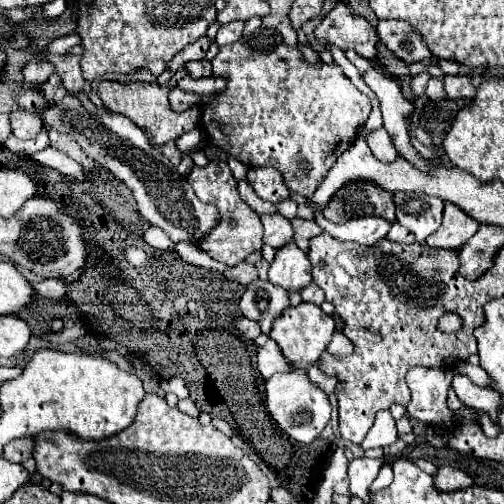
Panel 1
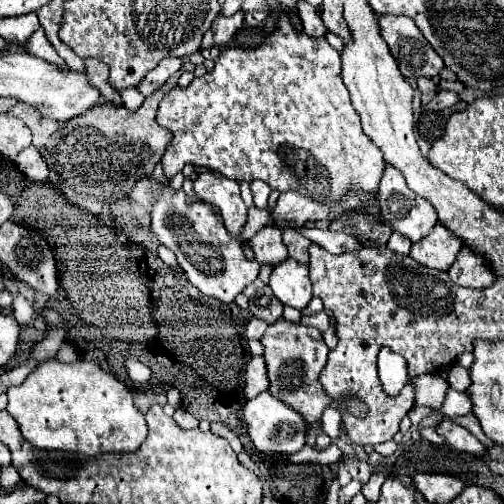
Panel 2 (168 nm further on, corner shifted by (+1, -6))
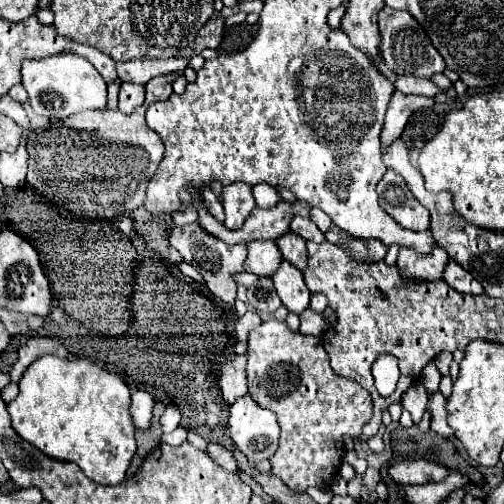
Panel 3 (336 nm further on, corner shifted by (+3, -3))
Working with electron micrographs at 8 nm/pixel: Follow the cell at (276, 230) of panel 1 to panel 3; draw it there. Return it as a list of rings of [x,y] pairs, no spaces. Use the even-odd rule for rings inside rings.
[[[274,241],[248,243],[248,259],[244,263],[244,271],[258,277],[270,277],[280,267],[280,263],[282,257]]]

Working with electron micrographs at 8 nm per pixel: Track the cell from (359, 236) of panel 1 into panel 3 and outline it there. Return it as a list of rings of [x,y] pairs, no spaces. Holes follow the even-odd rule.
[[[294,217],[290,223],[290,231],[300,235],[306,241],[314,241],[314,243],[324,243],[324,233],[314,225],[314,221],[308,221],[304,217]]]

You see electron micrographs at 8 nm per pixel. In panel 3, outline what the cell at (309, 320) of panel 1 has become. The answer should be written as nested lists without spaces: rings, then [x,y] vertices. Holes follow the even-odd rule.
[[[276,319],[264,321],[260,327],[248,333],[246,355],[248,395],[256,399],[260,407],[268,407],[272,413],[276,413],[280,423],[280,445],[276,449],[276,455],[270,457],[270,473],[288,485],[292,493],[304,493],[308,487],[326,489],[334,483],[342,465],[342,457],[346,453],[344,445],[340,447],[340,443],[344,443],[342,437],[360,437],[362,425],[372,417],[370,393],[358,383],[334,375],[320,337],[290,331],[286,323],[280,323]]]

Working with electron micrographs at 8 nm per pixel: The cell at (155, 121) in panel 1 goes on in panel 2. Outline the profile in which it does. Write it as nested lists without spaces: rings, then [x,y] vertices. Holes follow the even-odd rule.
[[[156,92],[148,96],[142,106],[136,112],[126,110],[126,106],[116,106],[116,104],[98,104],[86,114],[80,114],[78,118],[72,118],[70,122],[64,124],[44,146],[42,154],[50,166],[50,182],[62,190],[68,190],[68,200],[92,214],[100,214],[106,204],[118,202],[122,198],[128,198],[134,182],[138,178],[144,178],[152,174],[154,164],[162,158],[168,142],[170,142],[170,132],[158,126],[156,122],[156,112],[158,104],[164,92]]]

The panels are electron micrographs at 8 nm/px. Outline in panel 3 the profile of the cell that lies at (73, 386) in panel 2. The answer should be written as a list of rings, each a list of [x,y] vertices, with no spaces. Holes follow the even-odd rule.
[[[42,355],[24,371],[20,379],[20,393],[12,403],[8,403],[8,413],[14,431],[22,439],[28,439],[44,455],[58,461],[76,463],[86,473],[86,477],[100,485],[118,485],[124,481],[130,461],[136,453],[136,427],[128,415],[128,405],[130,389],[118,375],[104,371],[88,359],[70,361],[56,355]]]

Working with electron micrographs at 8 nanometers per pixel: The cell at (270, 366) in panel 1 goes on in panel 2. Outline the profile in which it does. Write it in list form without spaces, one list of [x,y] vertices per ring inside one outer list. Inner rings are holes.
[[[254,356],[246,366],[246,398],[256,398],[260,392],[268,390],[268,378],[266,378],[266,360],[262,356]]]

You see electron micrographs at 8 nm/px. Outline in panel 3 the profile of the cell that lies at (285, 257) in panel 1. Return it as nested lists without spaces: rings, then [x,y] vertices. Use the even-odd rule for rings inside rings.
[[[284,261],[278,267],[278,271],[272,275],[272,281],[274,281],[278,297],[282,299],[282,305],[288,311],[300,315],[304,309],[308,309],[310,291],[302,279],[302,271],[298,271],[288,261]]]

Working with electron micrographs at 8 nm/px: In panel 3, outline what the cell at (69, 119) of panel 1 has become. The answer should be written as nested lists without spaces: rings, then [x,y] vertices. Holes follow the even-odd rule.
[[[198,223],[186,225],[182,229],[172,229],[170,231],[170,243],[180,251],[186,263],[194,265],[206,279],[206,285],[212,295],[220,297],[224,303],[234,305],[236,301],[236,281],[232,279],[234,273],[244,271],[244,261],[246,261],[246,245],[226,245],[220,239],[208,235]]]

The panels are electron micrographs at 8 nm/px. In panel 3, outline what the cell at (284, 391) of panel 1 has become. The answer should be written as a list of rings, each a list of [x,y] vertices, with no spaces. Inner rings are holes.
[[[250,397],[238,399],[230,409],[230,437],[242,455],[254,463],[274,455],[278,449],[280,427],[276,415],[262,409]]]

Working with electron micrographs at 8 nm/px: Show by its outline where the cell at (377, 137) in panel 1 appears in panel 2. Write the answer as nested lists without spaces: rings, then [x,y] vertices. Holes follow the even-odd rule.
[[[386,166],[382,174],[380,190],[378,190],[378,204],[380,204],[382,218],[392,226],[392,230],[404,234],[412,242],[422,240],[438,224],[438,214],[434,214],[434,206],[430,206],[426,198],[418,198],[418,194],[414,194],[406,186],[406,180],[402,178],[402,174],[398,174],[398,170],[394,170],[394,166]]]

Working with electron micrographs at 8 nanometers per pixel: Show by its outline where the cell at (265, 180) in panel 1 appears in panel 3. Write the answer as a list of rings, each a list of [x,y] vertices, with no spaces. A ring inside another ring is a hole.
[[[260,183],[260,185],[252,187],[252,193],[254,193],[254,199],[256,199],[256,205],[262,207],[262,209],[274,207],[276,203],[282,201],[280,193],[272,185],[266,185],[266,183]]]

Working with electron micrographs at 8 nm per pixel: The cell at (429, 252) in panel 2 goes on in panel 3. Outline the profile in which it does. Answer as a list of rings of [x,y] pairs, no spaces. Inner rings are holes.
[[[436,247],[430,255],[420,255],[412,249],[402,249],[396,261],[402,279],[418,281],[436,281],[442,279],[442,271],[448,263],[448,253],[442,247]]]

